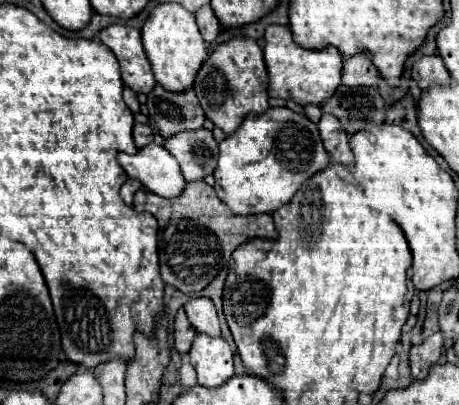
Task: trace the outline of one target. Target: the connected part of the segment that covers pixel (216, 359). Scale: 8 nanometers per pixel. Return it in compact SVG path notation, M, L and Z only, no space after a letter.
M196 335L188 355L204 387L218 387L234 375L234 353L222 337Z

